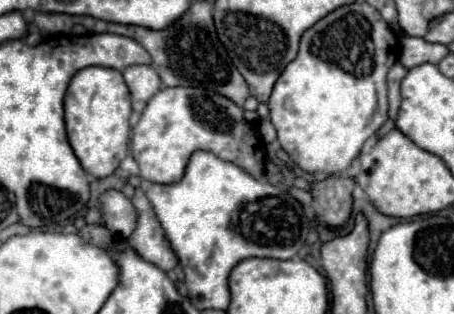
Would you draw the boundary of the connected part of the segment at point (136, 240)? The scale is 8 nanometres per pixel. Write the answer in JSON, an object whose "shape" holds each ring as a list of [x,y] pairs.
{"shape":[[[141,189],[135,191],[133,205],[139,211],[139,225],[137,225],[135,233],[121,245],[133,247],[145,261],[159,265],[163,271],[173,269],[177,265],[177,257],[151,209],[151,203],[147,201],[147,197]]]}

